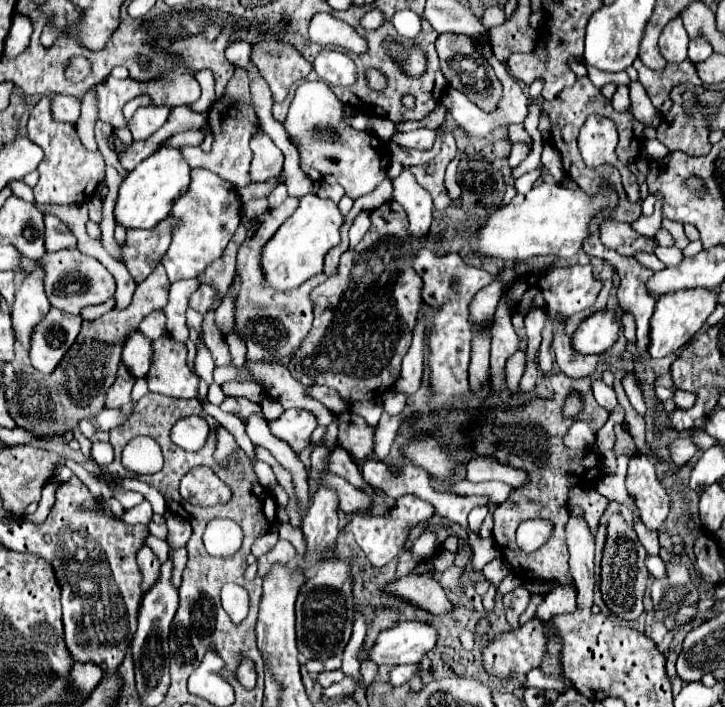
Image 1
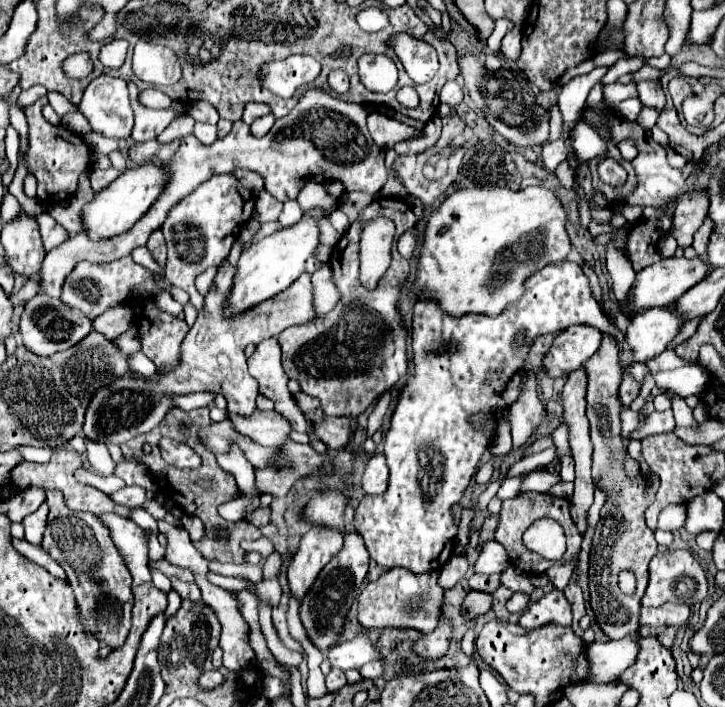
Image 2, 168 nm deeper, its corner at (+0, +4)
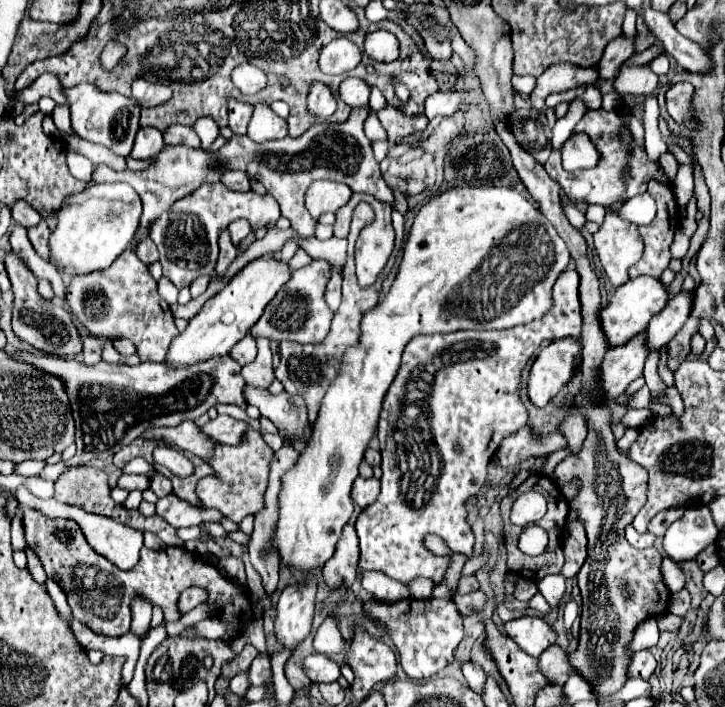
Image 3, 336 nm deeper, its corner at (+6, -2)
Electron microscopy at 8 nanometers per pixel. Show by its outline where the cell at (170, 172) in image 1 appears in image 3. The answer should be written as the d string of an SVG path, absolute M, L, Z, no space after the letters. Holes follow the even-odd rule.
M102 183L84 189L82 193L70 195L56 213L58 225L48 241L50 261L68 279L110 267L118 255L130 247L138 231L140 215L140 197L126 183Z

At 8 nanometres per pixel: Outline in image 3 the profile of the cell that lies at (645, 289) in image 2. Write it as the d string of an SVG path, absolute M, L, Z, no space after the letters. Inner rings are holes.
M638 277L638 279L630 279L626 281L624 285L620 285L614 293L614 297L610 299L608 307L604 307L600 311L600 325L602 325L602 331L606 335L606 341L610 347L620 347L624 343L628 343L634 335L642 333L648 325L648 321L660 313L664 309L668 301L668 291L666 287L658 281L658 279L652 279L652 277Z

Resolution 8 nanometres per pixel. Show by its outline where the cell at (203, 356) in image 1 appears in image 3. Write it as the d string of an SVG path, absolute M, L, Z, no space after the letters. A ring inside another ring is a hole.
M222 183L204 185L192 191L192 195L178 199L160 219L152 223L148 229L148 237L156 243L160 251L160 263L164 267L164 275L178 287L188 287L196 277L210 275L216 267L218 259L218 235L220 229L228 227L230 221L246 217L254 229L268 225L270 229L280 217L280 207L272 195L258 195L254 191L236 193L228 191Z

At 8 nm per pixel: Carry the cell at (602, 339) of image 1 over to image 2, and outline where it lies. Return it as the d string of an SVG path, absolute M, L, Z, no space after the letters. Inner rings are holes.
M572 325L556 335L552 349L544 357L544 369L550 377L560 377L582 367L602 343L602 331L590 325Z

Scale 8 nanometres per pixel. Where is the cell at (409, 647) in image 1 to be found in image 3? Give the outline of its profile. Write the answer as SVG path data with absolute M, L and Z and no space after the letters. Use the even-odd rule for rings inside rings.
M314 653L304 659L304 673L312 683L332 683L340 677L340 665L326 655Z

